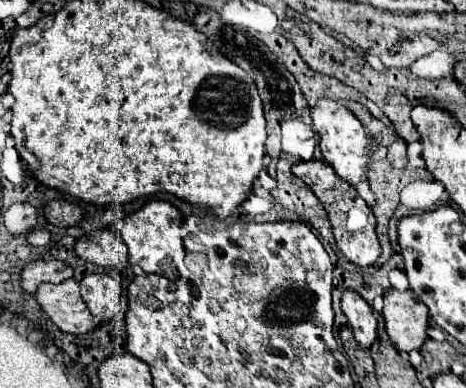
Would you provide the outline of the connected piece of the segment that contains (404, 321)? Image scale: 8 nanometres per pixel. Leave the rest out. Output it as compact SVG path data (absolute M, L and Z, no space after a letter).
M389 289L383 295L385 307L381 311L385 319L385 331L391 339L391 343L397 347L397 351L413 351L423 345L427 339L427 325L429 315L427 307L417 301L417 297L407 291L395 291Z

